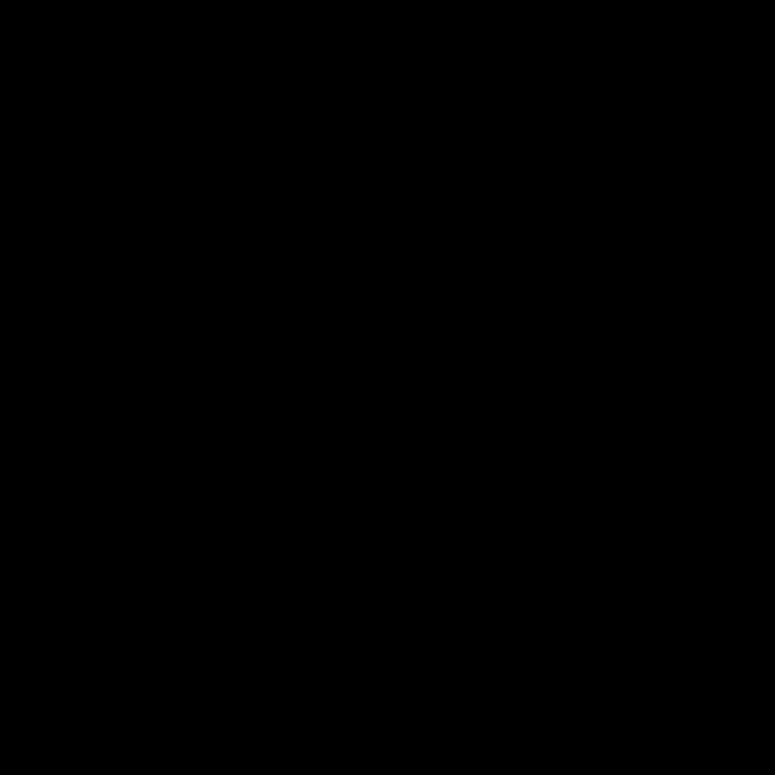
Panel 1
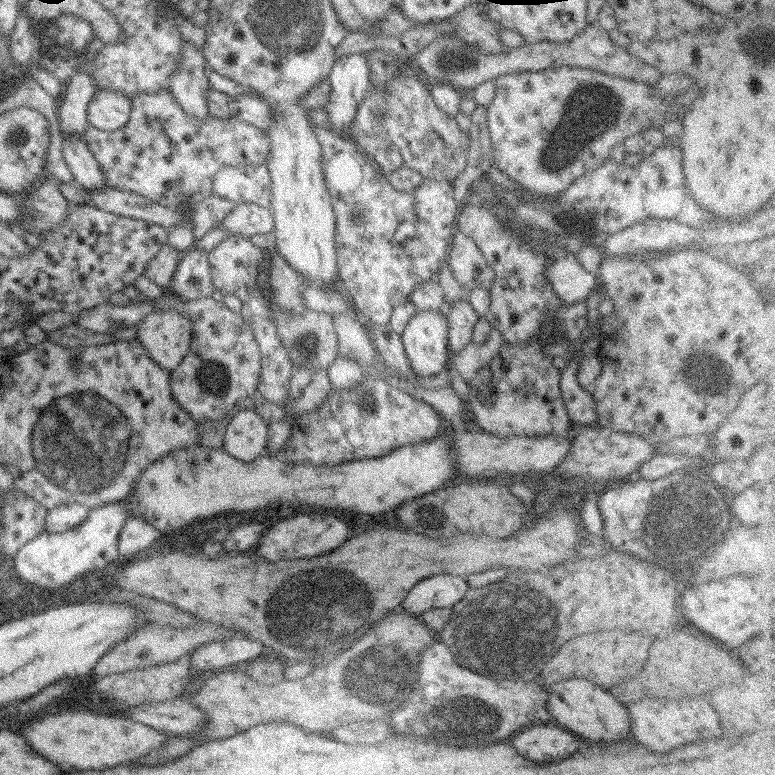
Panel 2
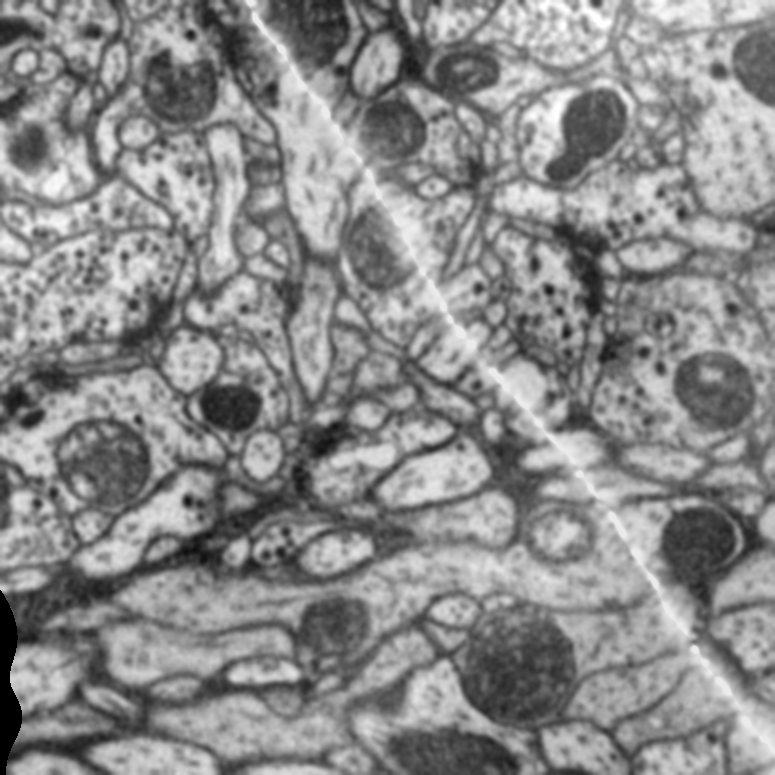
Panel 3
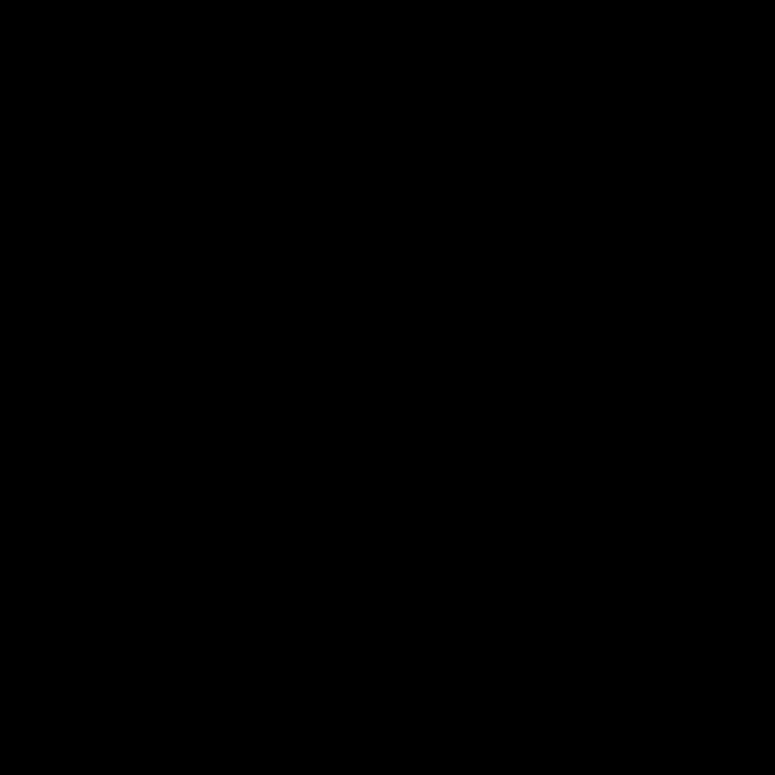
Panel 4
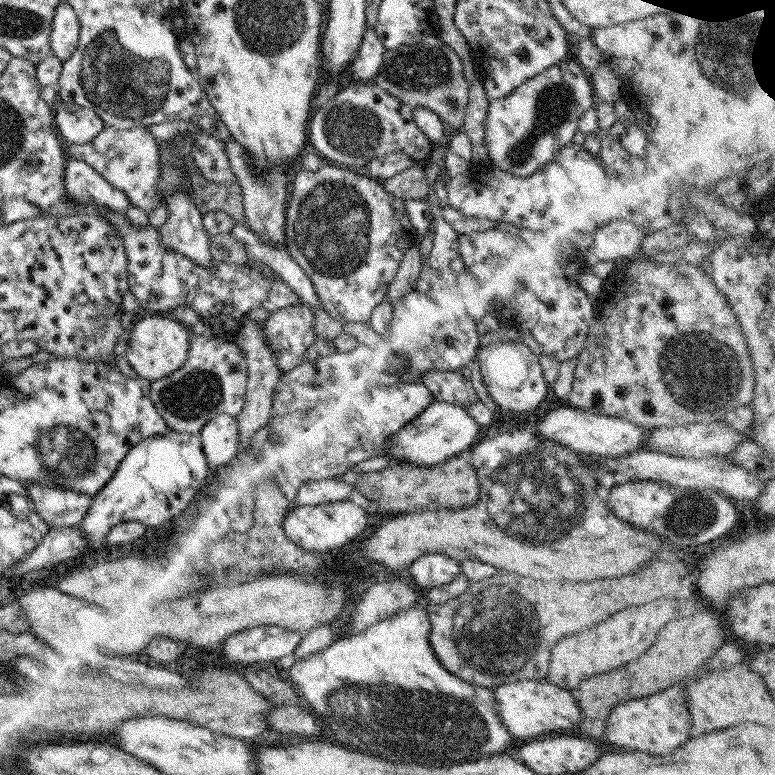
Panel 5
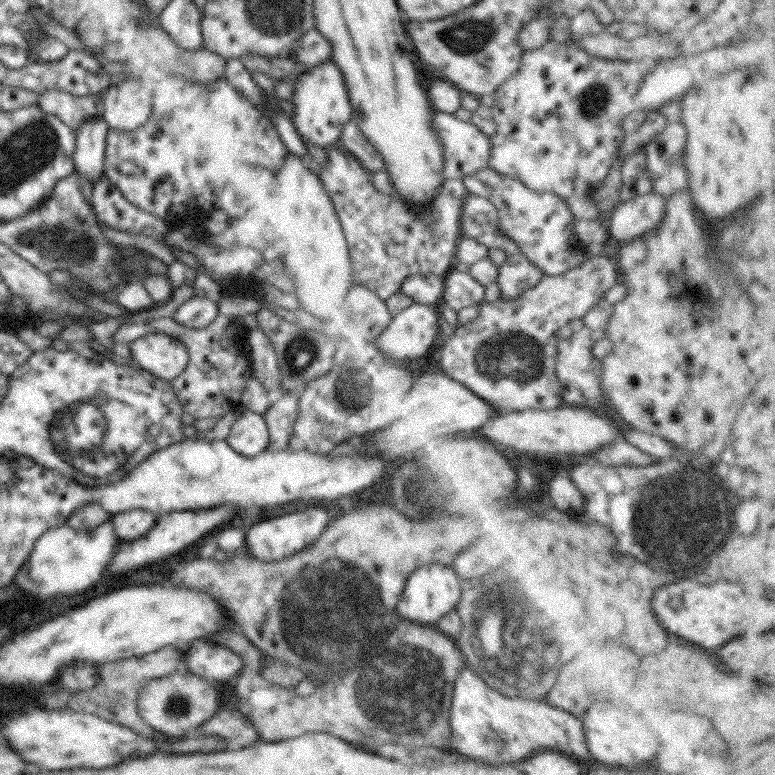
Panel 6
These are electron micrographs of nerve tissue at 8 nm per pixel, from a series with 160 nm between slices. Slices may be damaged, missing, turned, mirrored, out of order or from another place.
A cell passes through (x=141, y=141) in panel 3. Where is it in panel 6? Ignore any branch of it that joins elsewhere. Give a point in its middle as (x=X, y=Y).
(x=128, y=106)

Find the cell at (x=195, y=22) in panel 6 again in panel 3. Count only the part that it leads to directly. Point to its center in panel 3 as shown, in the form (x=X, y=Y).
(x=223, y=260)

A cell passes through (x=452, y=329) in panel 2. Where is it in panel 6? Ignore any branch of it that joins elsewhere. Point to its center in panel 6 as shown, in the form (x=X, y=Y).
(x=463, y=291)

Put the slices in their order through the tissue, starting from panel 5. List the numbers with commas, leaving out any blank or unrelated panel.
5, 3, 2, 6

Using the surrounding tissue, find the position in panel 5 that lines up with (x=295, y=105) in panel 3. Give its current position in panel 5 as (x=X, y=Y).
(x=248, y=91)

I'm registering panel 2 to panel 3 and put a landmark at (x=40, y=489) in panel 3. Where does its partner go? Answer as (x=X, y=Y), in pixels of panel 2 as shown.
(x=14, y=477)

